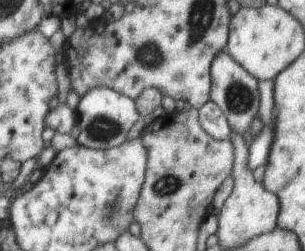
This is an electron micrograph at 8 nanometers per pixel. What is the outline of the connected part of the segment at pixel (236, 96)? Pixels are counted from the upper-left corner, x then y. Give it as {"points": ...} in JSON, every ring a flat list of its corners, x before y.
{"points":[[224,49,218,52,210,66,211,92,210,100,215,102,223,116,228,120,233,135,249,138,251,121,260,112,260,92,258,80,253,78,228,52]]}

